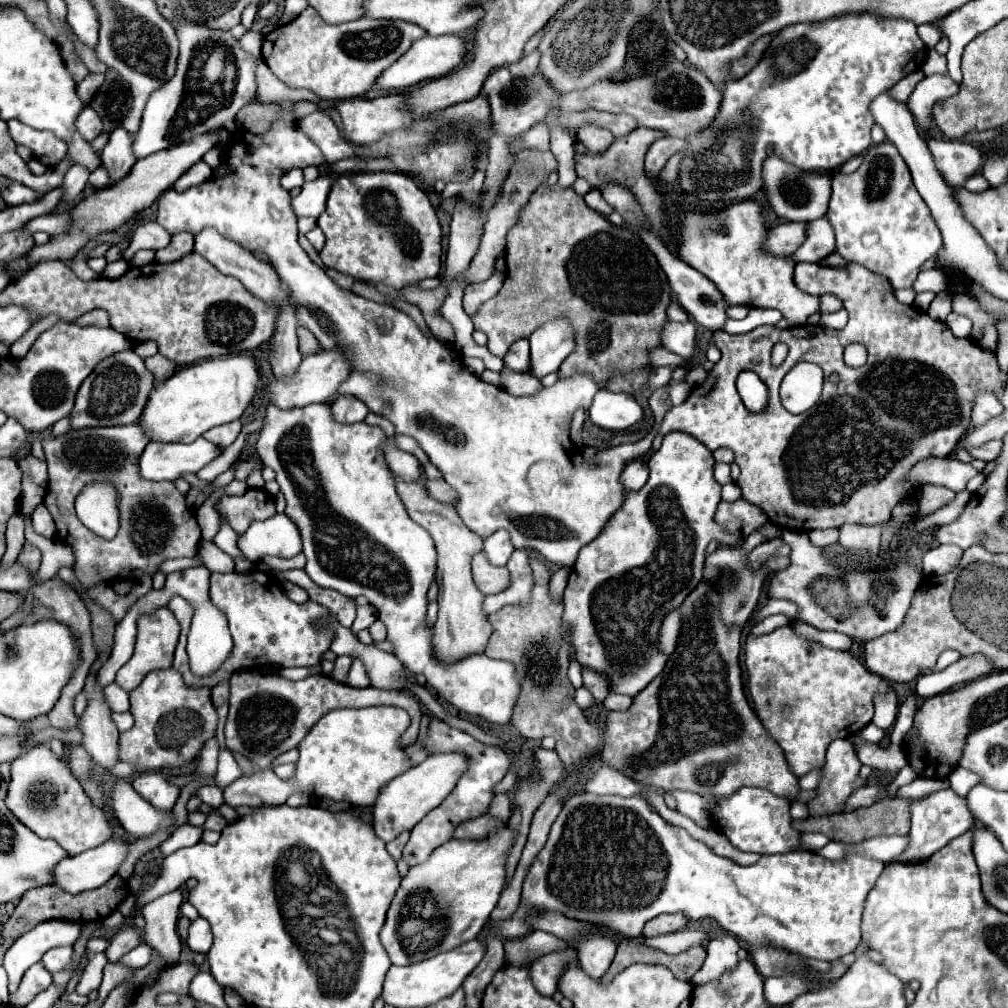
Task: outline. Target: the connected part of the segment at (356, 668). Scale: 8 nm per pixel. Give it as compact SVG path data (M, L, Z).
M354 658L350 670L347 674L346 683L353 687L363 688L369 686L369 678L365 674L363 664L358 658Z

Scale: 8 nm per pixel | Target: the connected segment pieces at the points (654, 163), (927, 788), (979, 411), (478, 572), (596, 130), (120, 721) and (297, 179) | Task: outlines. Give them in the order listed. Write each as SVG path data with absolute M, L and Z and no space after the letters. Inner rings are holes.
M663 136L659 140L655 140L645 156L645 172L647 176L657 176L661 172L661 168L665 166L665 162L679 150L685 148L685 140L681 138L671 138L671 136Z
M917 778L907 786L901 786L897 796L907 796L907 798L923 798L935 790L950 788L950 782L947 780L931 780L931 778Z
M979 388L975 392L975 400L973 400L973 412L971 412L971 422L973 426L981 426L987 420L999 416L1003 412L1003 404L987 390L987 388Z
M479 552L473 558L473 578L481 592L485 594L497 594L509 588L511 574L505 566L491 566L487 564L487 558Z
M583 124L583 128L579 128L577 138L585 144L587 152L603 152L607 150L607 146L615 140L611 132L607 132L605 128L599 128L597 124Z
M113 712L113 714L111 714L111 718L113 718L115 726L119 728L119 732L125 732L125 730L129 730L129 728L133 726L133 716L131 716L129 712L123 712L123 714Z
M293 168L293 170L285 172L283 178L281 178L281 186L283 186L285 190L291 190L291 188L297 188L297 186L303 186L303 170Z

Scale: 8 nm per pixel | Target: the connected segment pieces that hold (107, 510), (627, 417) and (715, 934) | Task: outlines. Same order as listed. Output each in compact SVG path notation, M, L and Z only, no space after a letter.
M107 482L87 484L75 498L79 520L97 536L113 538L119 530L119 494Z
M599 390L589 406L589 418L599 428L611 432L625 432L643 418L643 408L631 400L629 394L615 394Z
M711 928L709 930L709 942L707 942L707 958L703 968L693 976L693 984L717 980L723 972L729 972L737 964L737 950L739 942L725 932L723 928Z

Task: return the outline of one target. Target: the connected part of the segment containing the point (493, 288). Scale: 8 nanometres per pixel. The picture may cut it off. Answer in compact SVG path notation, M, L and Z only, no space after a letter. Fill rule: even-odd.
M493 272L493 276L489 280L485 280L485 282L469 284L465 288L465 296L463 296L463 308L465 308L465 312L469 316L475 316L479 312L479 308L499 292L503 280L505 280L503 274Z

